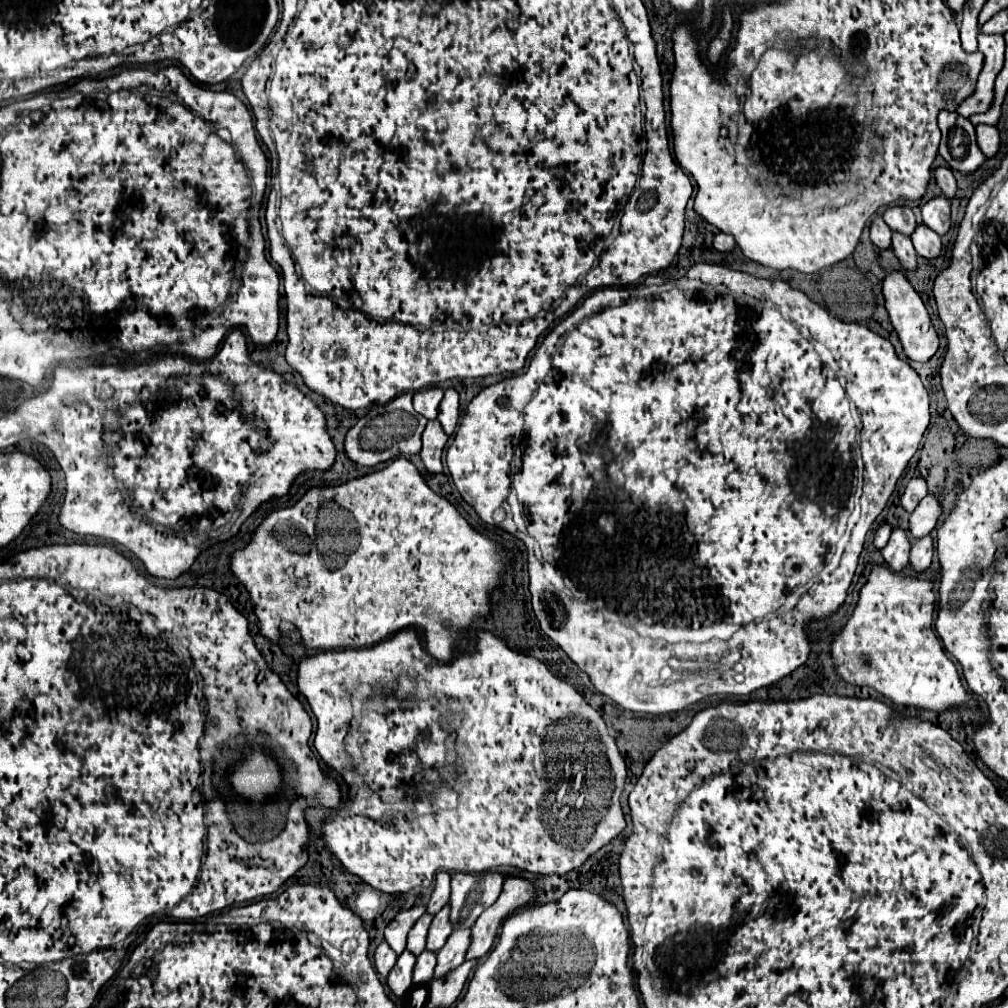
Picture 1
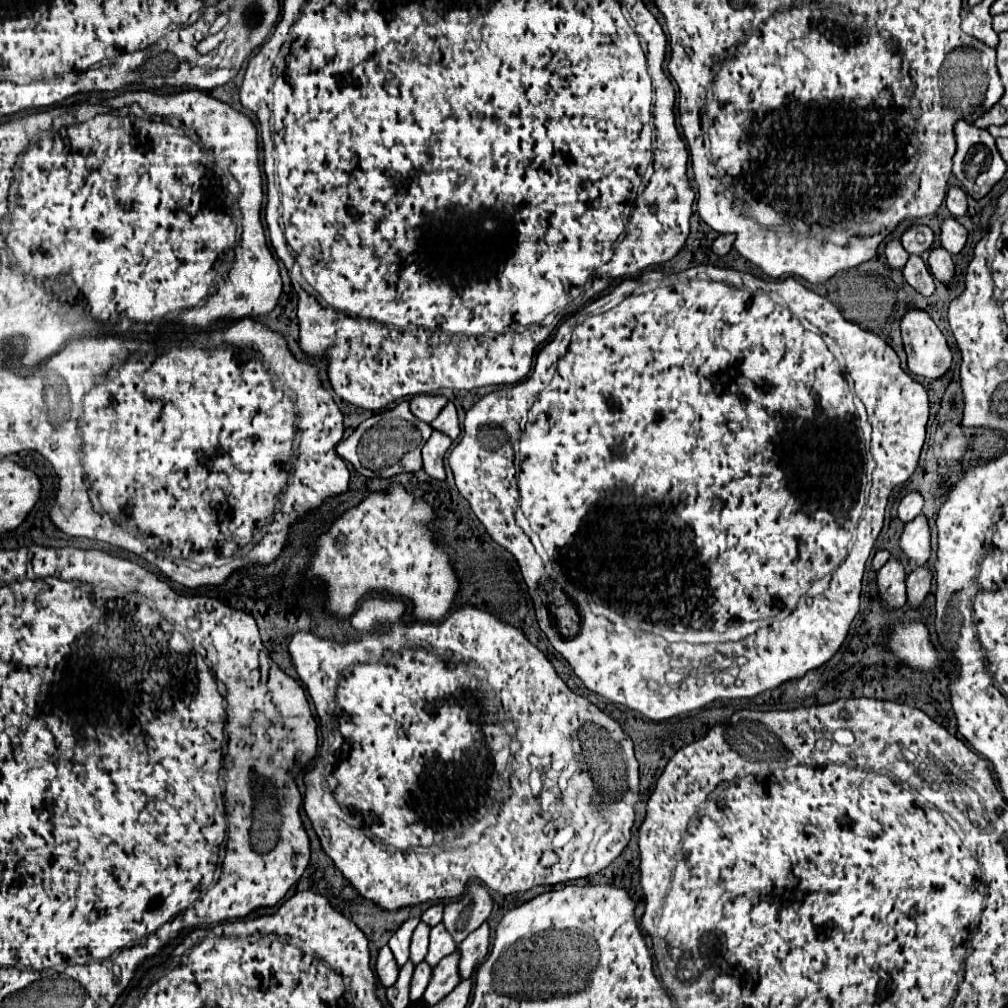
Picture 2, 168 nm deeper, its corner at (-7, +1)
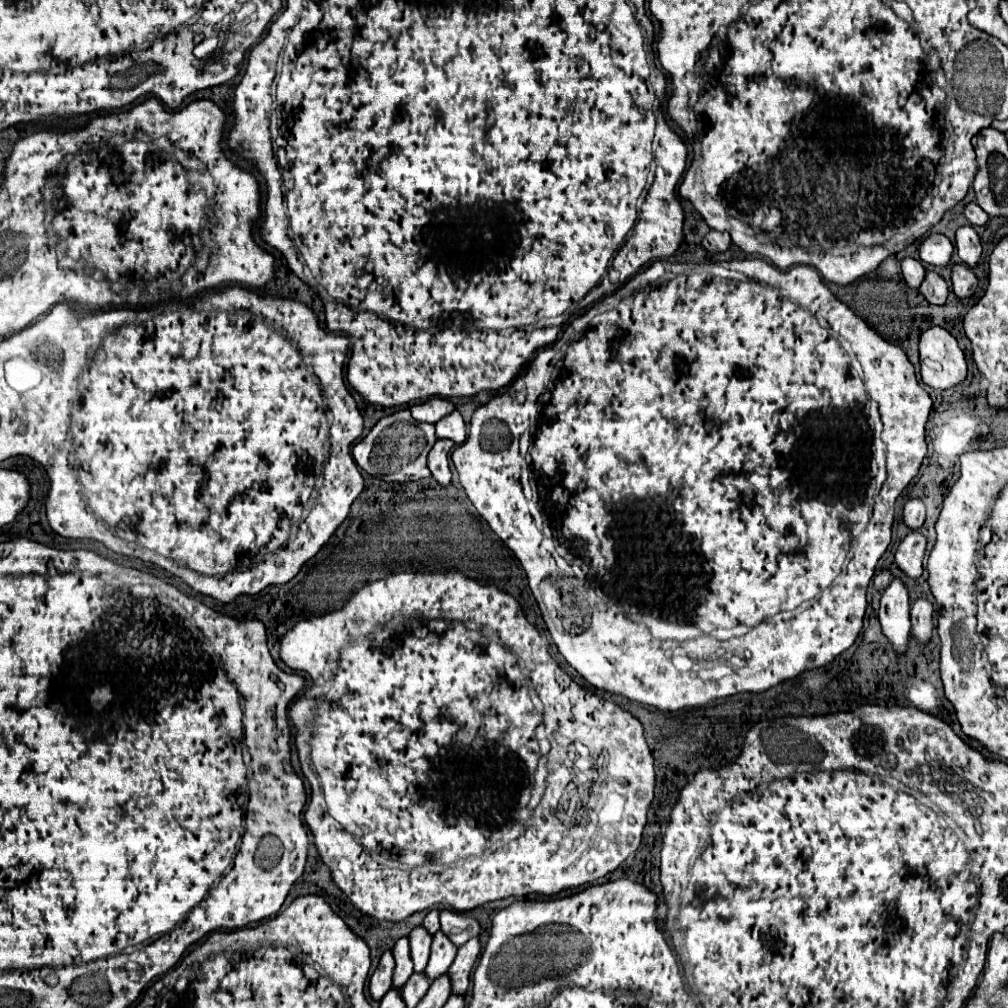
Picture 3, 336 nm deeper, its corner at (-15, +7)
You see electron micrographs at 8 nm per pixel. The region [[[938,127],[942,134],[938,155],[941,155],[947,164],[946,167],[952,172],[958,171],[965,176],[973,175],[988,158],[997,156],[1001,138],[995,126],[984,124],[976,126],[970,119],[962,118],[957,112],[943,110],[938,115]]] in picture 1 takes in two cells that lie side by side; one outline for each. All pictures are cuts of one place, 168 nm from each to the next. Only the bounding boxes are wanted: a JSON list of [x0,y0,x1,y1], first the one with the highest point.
[[938,110,988,176],[976,125,1001,158]]

